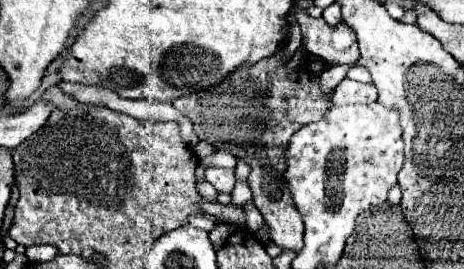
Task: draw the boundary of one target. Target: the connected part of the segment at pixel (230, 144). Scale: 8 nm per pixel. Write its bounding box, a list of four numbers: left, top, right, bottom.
[172,25,334,251]

